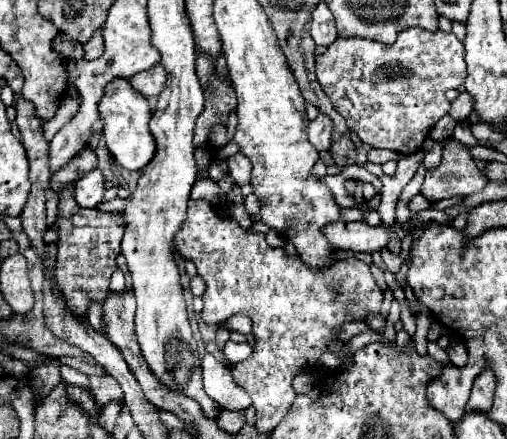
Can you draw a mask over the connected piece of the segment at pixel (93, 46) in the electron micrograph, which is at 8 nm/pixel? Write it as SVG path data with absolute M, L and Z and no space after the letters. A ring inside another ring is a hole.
M95 30L95 34L91 36L89 42L83 44L83 50L85 50L85 60L95 60L103 54L103 32L101 30Z

